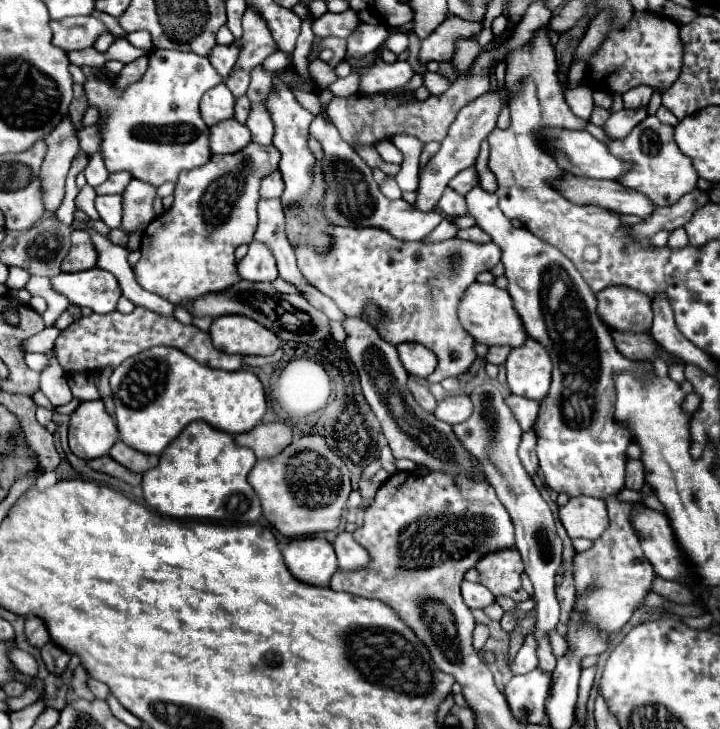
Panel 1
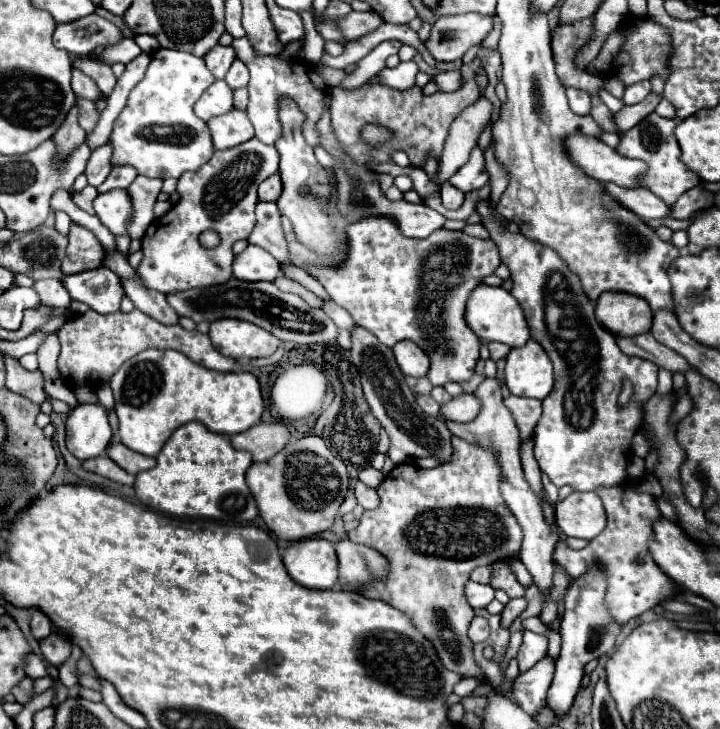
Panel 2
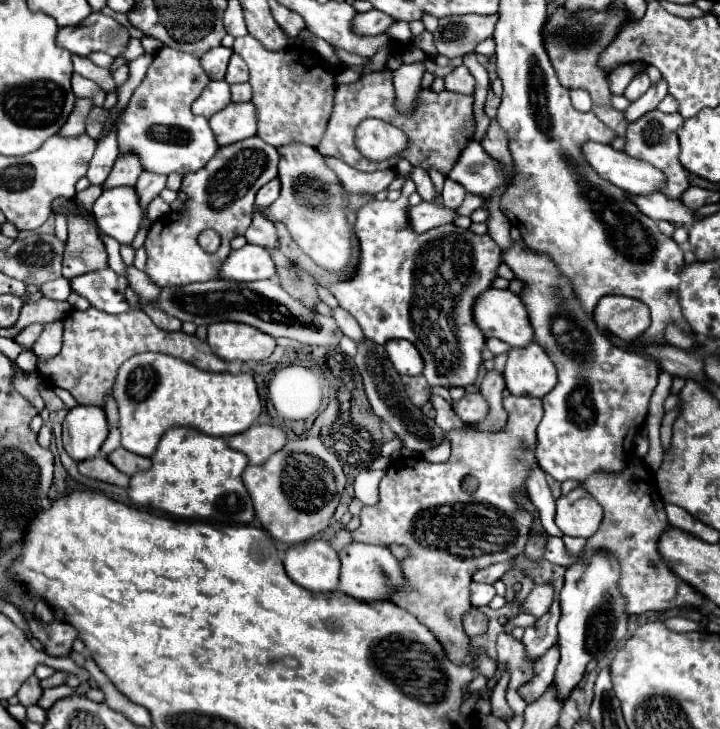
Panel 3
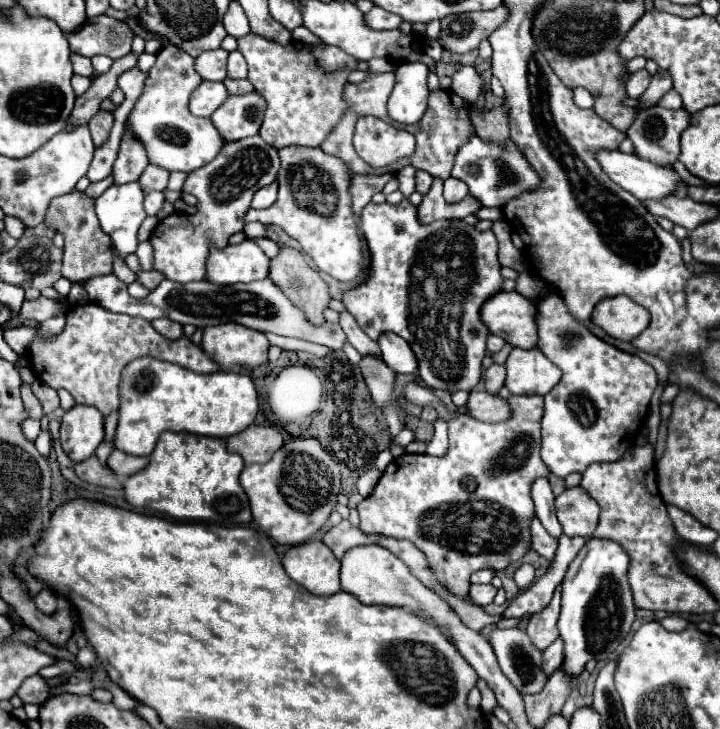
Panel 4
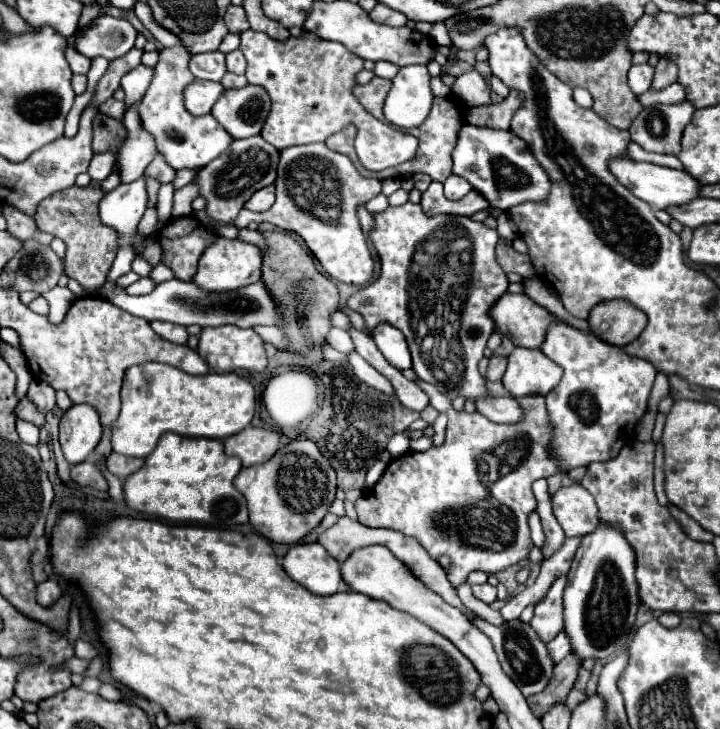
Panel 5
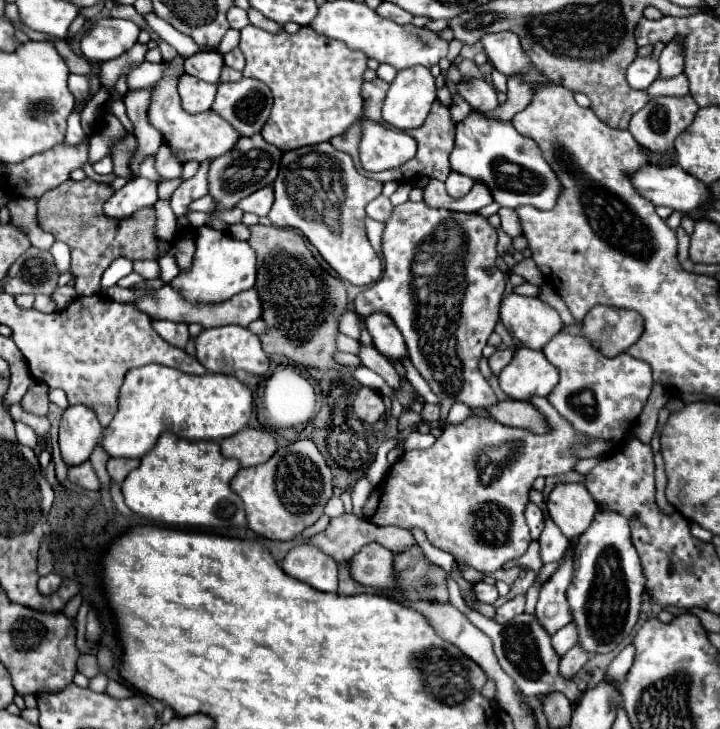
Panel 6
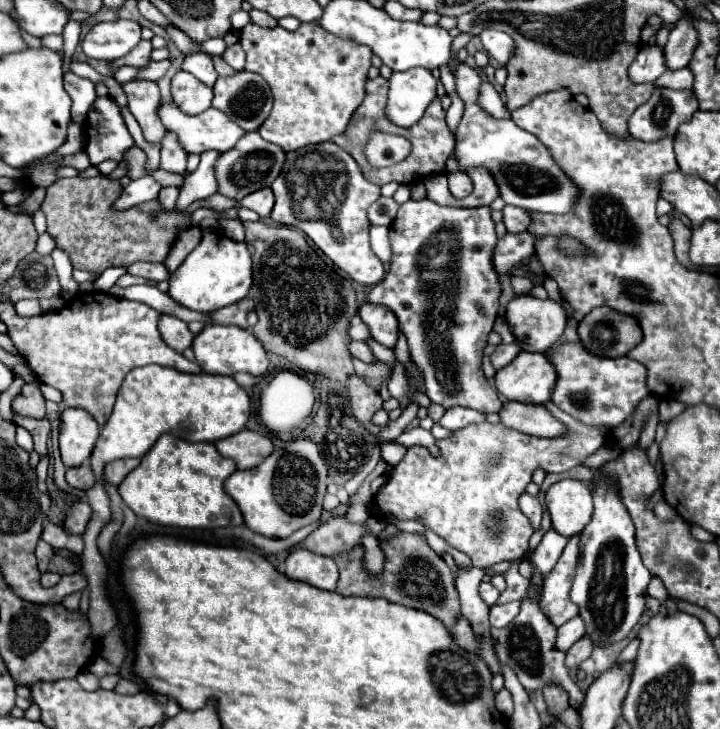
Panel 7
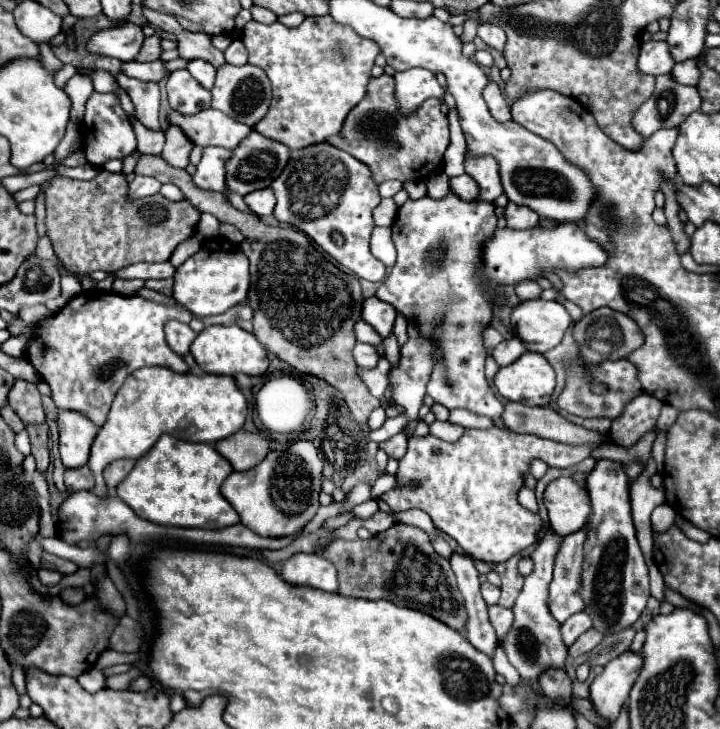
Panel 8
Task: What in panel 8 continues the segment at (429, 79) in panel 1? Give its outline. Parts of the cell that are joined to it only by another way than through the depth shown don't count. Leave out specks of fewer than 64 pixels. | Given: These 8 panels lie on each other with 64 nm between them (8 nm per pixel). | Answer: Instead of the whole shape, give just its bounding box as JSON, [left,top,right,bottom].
[484,82,512,122]

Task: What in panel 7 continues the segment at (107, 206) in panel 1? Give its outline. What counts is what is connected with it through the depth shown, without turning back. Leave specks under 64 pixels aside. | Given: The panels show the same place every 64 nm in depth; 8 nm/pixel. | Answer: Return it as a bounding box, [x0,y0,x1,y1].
[94,176,162,292]

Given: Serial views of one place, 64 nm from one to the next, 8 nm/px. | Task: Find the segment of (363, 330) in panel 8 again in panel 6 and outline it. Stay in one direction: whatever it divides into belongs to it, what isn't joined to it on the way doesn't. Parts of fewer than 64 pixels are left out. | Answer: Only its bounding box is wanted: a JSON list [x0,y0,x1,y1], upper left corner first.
[340,310,362,338]

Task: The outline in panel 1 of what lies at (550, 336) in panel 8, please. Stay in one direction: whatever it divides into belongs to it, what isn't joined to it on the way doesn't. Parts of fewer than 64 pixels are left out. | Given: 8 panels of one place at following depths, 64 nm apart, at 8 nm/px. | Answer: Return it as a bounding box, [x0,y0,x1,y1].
[458,282,528,348]

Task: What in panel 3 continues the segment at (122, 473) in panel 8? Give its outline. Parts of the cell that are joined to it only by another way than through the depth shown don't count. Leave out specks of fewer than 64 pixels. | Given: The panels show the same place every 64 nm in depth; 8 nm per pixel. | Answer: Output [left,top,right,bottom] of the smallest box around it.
[108,448,150,476]

